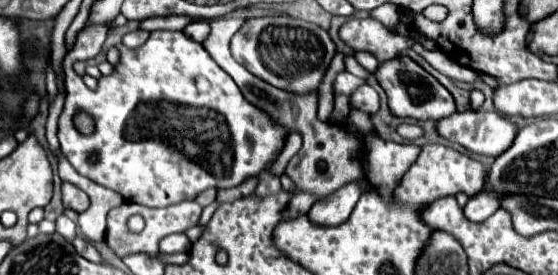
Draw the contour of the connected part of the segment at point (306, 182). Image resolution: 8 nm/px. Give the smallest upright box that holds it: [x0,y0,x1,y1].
[184,18,365,200]

